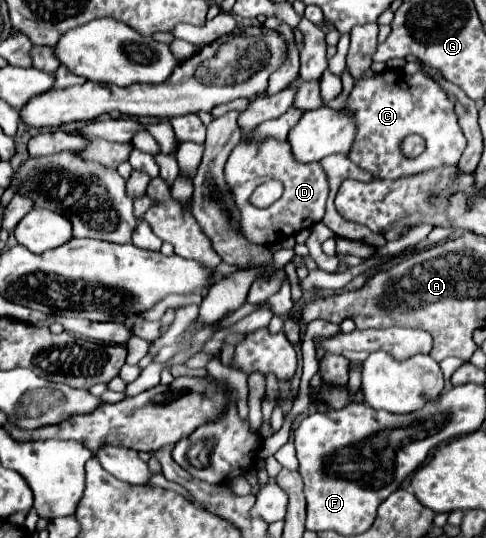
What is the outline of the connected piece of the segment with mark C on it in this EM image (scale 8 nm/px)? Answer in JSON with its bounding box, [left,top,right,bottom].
[346,68,466,180]

